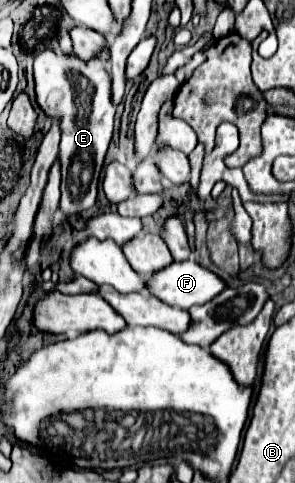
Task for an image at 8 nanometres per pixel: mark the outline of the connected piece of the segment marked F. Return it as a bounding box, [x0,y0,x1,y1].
[147,262,227,310]

